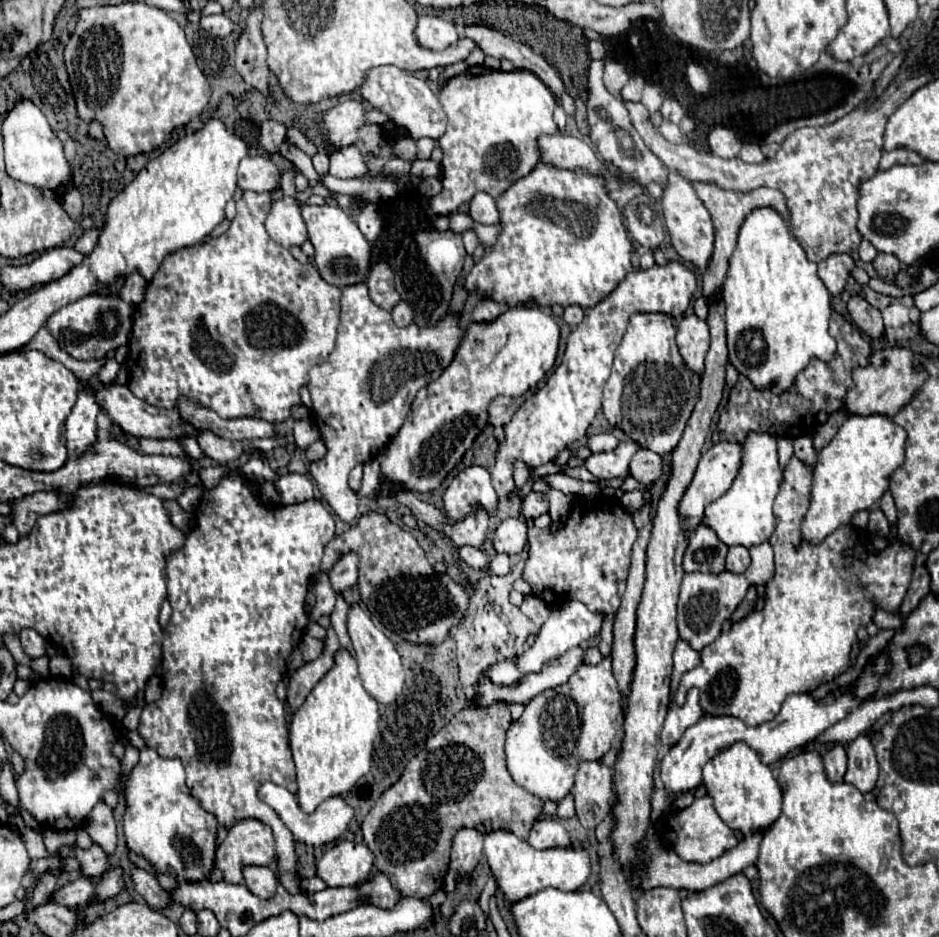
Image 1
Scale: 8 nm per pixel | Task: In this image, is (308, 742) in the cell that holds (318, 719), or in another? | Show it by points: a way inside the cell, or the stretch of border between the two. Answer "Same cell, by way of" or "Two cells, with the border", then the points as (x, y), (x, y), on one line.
Same cell, by way of (313, 732), (308, 743)

